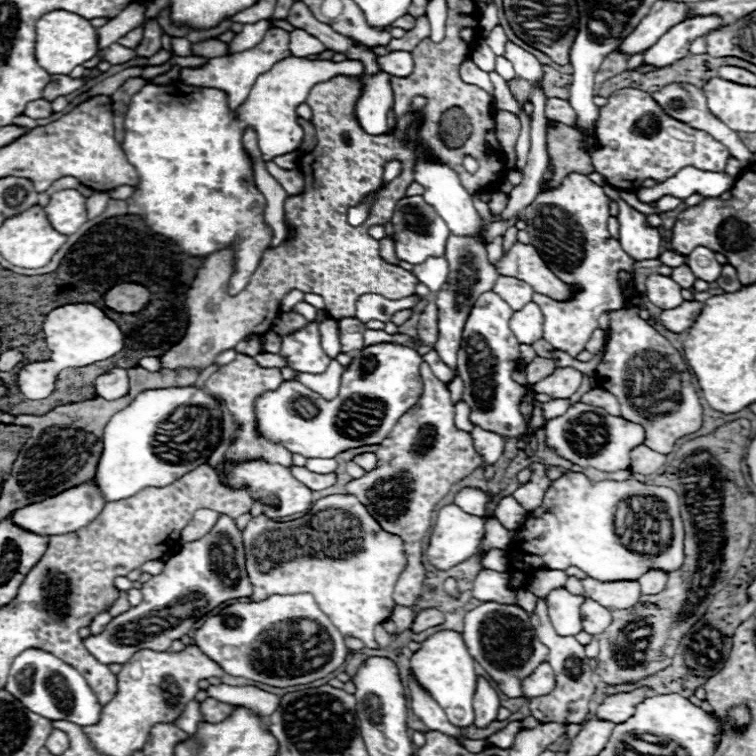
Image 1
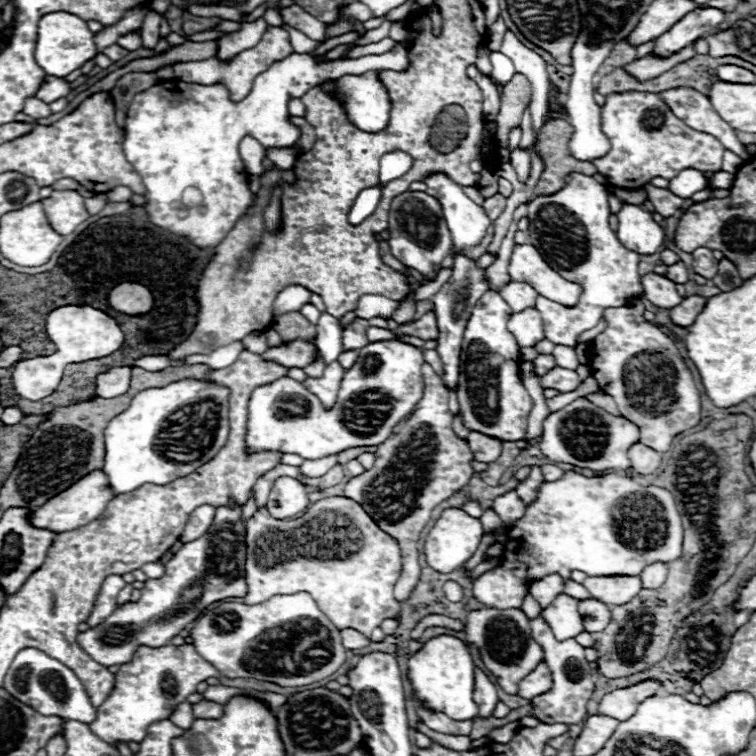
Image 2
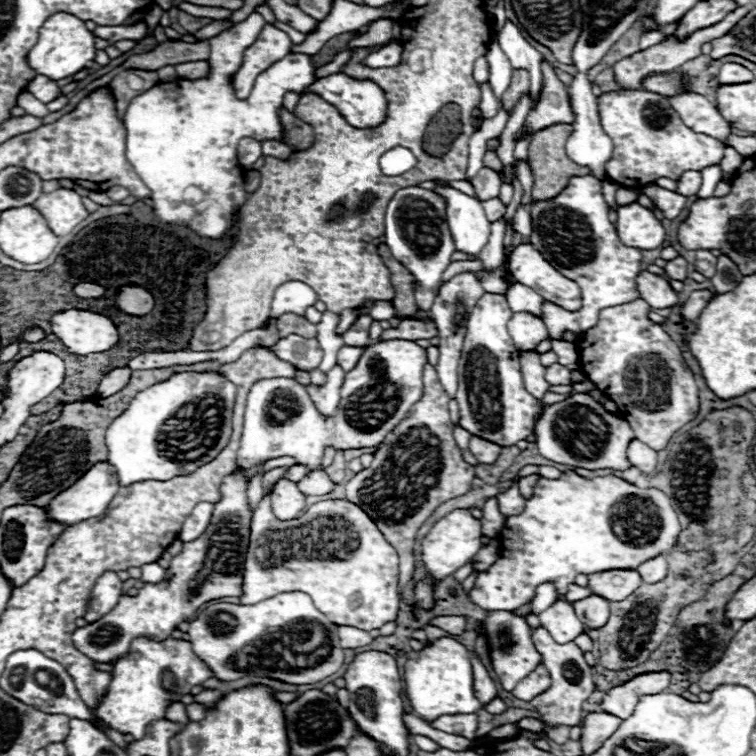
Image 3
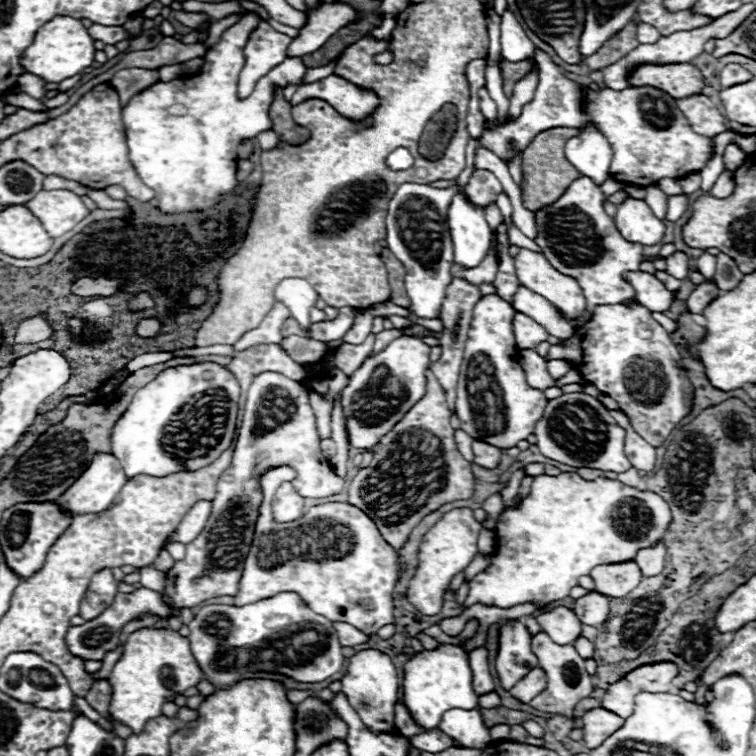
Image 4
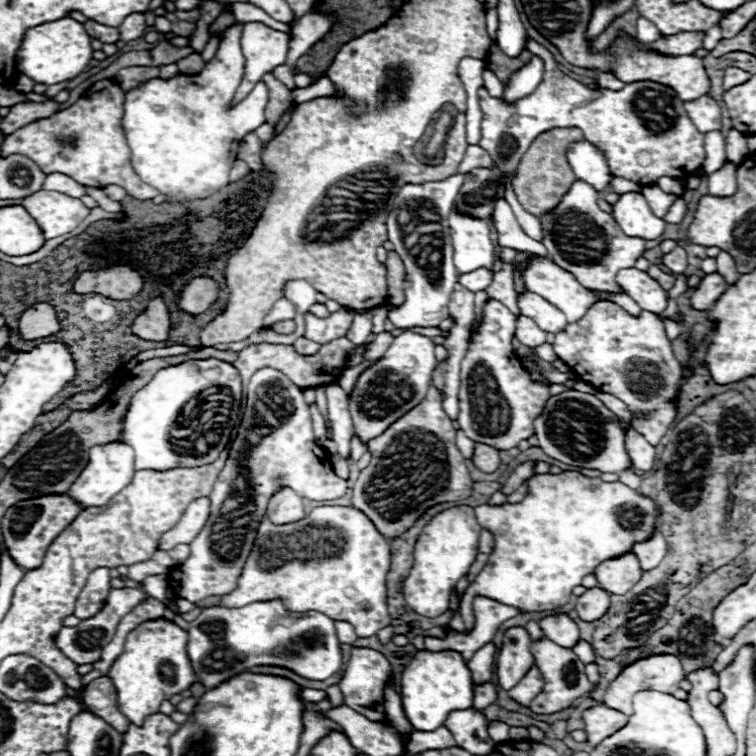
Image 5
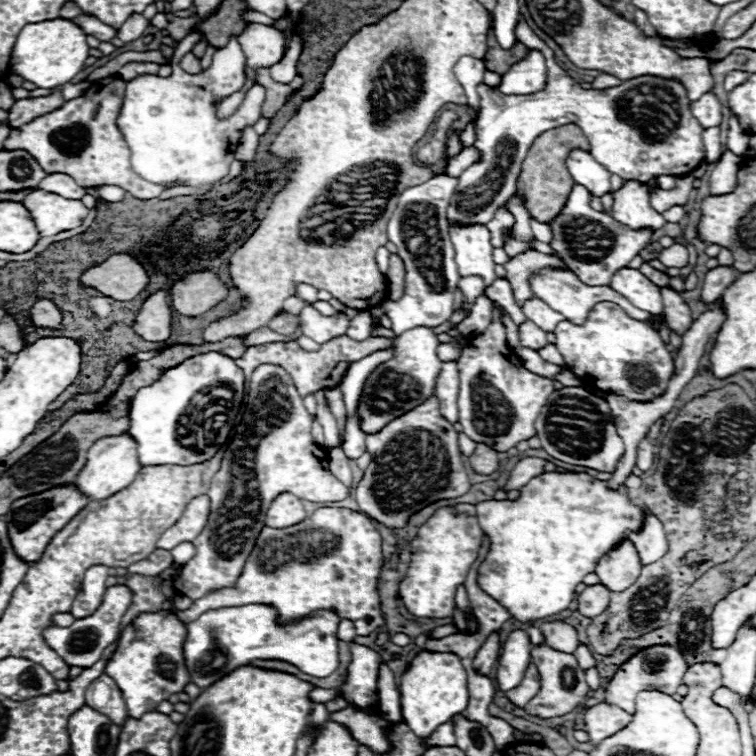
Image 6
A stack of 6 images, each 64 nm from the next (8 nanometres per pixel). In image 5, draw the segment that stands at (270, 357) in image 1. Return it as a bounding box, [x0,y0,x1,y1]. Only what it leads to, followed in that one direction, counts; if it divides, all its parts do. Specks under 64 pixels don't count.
[292,338,322,356]

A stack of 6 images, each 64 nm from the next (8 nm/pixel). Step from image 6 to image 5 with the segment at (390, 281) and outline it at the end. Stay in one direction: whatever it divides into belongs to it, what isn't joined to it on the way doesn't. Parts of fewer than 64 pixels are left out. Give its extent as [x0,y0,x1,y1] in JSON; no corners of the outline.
[386,252,406,306]

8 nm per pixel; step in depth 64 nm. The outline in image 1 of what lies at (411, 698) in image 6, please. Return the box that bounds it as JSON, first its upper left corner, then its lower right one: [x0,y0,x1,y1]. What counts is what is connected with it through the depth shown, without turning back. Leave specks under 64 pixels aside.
[410,630,476,728]

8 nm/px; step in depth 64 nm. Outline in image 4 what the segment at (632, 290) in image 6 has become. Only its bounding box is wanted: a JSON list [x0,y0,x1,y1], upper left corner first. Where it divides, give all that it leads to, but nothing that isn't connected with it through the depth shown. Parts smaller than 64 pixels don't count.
[626,272,674,312]

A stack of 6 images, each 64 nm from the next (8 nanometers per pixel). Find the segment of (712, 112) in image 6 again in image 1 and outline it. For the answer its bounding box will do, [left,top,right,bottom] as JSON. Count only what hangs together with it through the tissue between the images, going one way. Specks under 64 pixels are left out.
[652,84,754,166]

